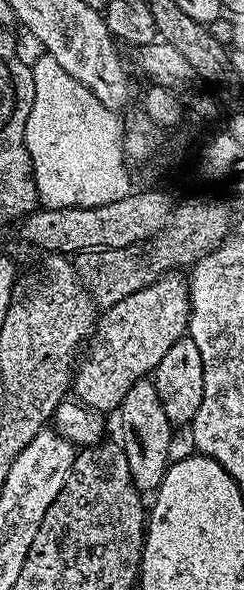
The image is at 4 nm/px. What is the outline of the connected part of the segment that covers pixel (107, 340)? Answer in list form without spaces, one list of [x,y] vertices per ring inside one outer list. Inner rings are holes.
[[[173,271],[156,278],[150,287],[126,295],[122,303],[112,305],[99,314],[90,338],[92,354],[79,362],[74,373],[74,393],[87,408],[101,414],[119,410],[126,393],[140,380],[155,374],[162,355],[188,332],[188,283]]]

